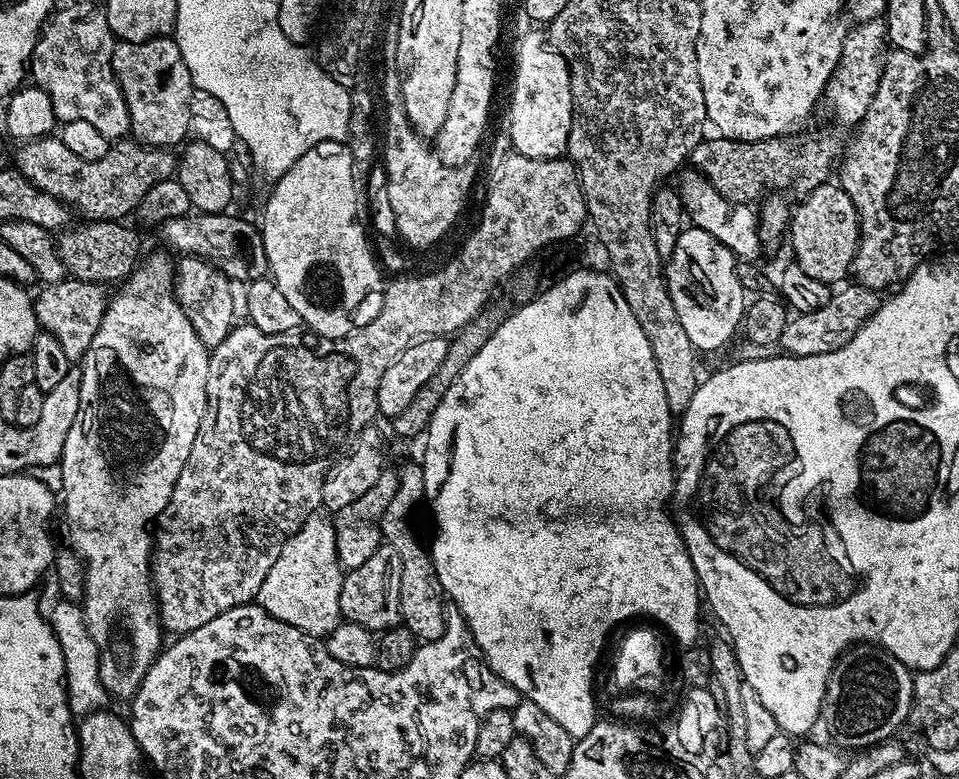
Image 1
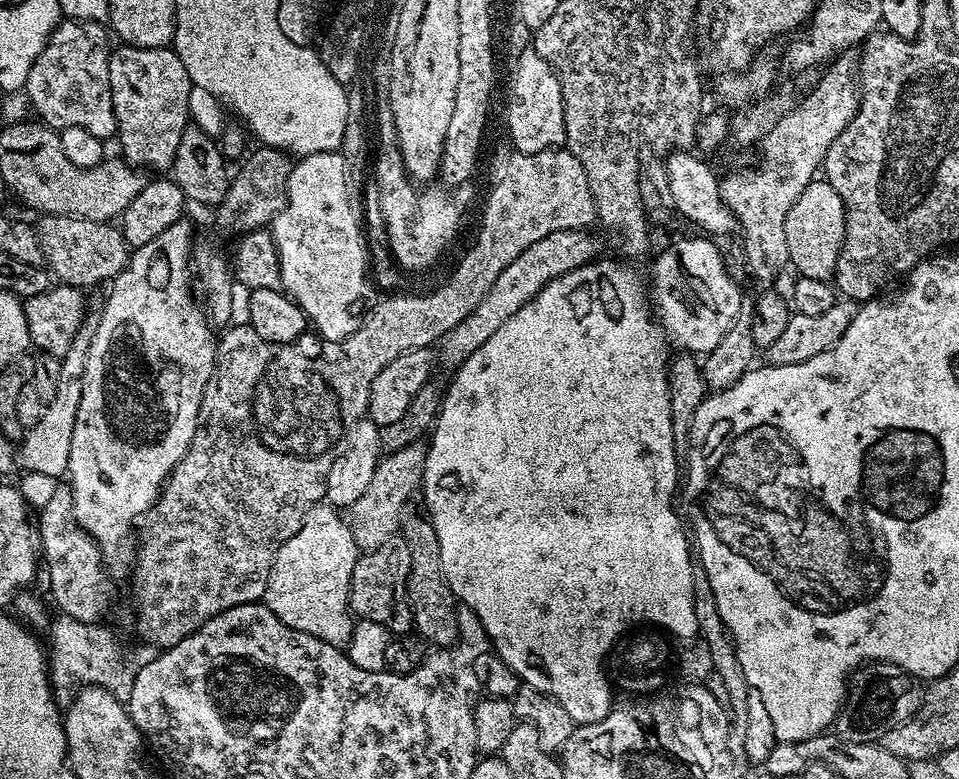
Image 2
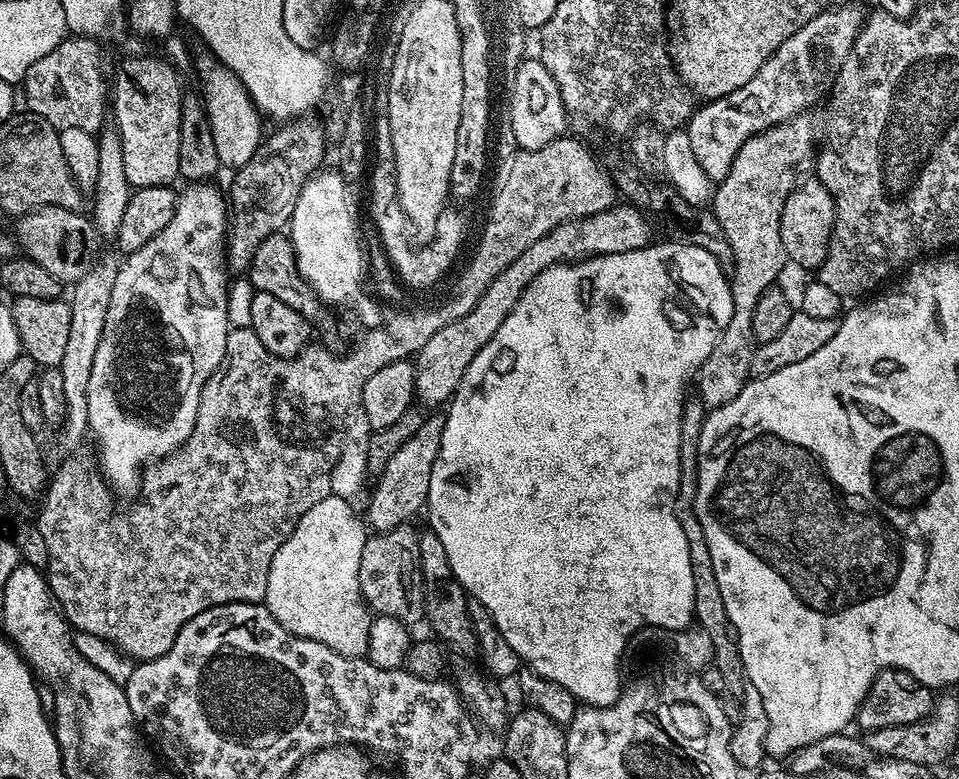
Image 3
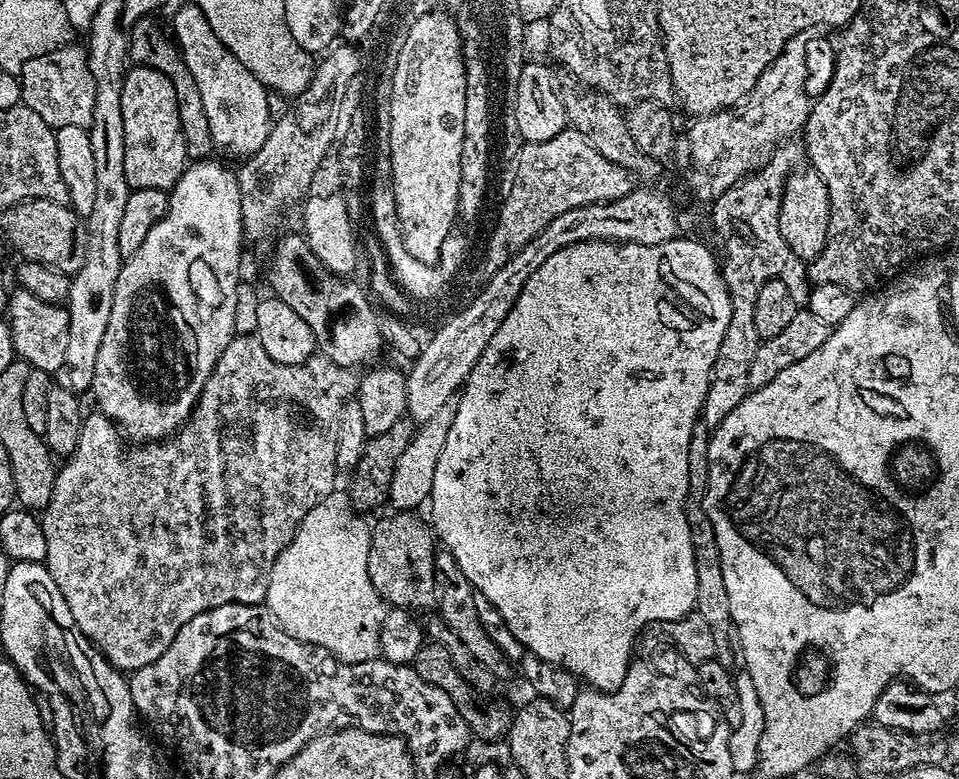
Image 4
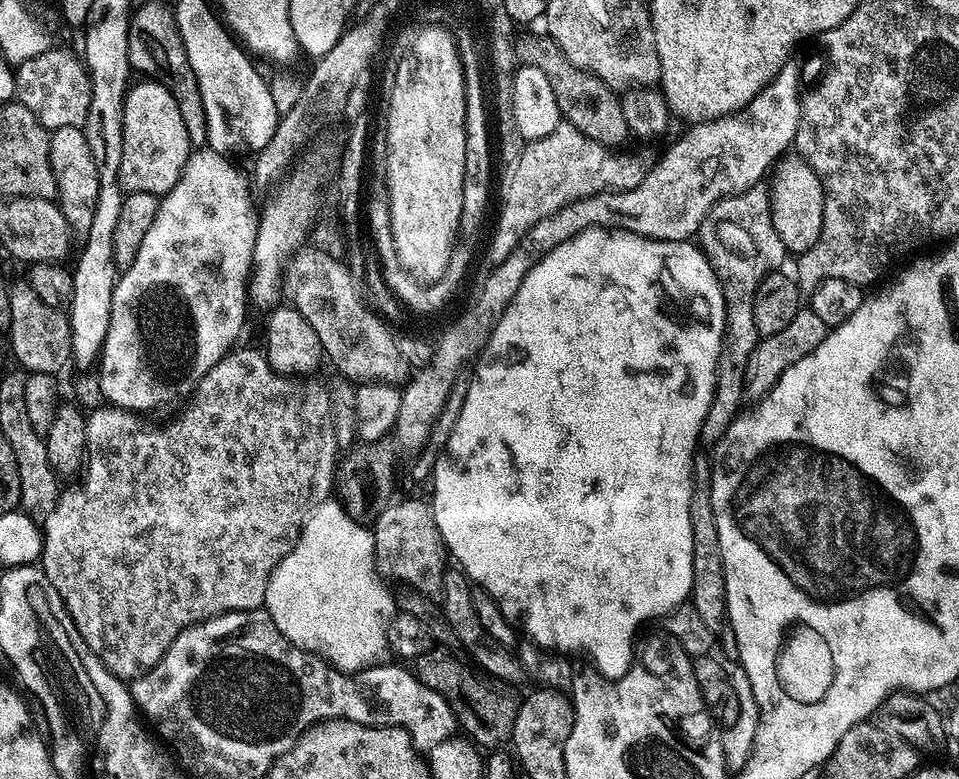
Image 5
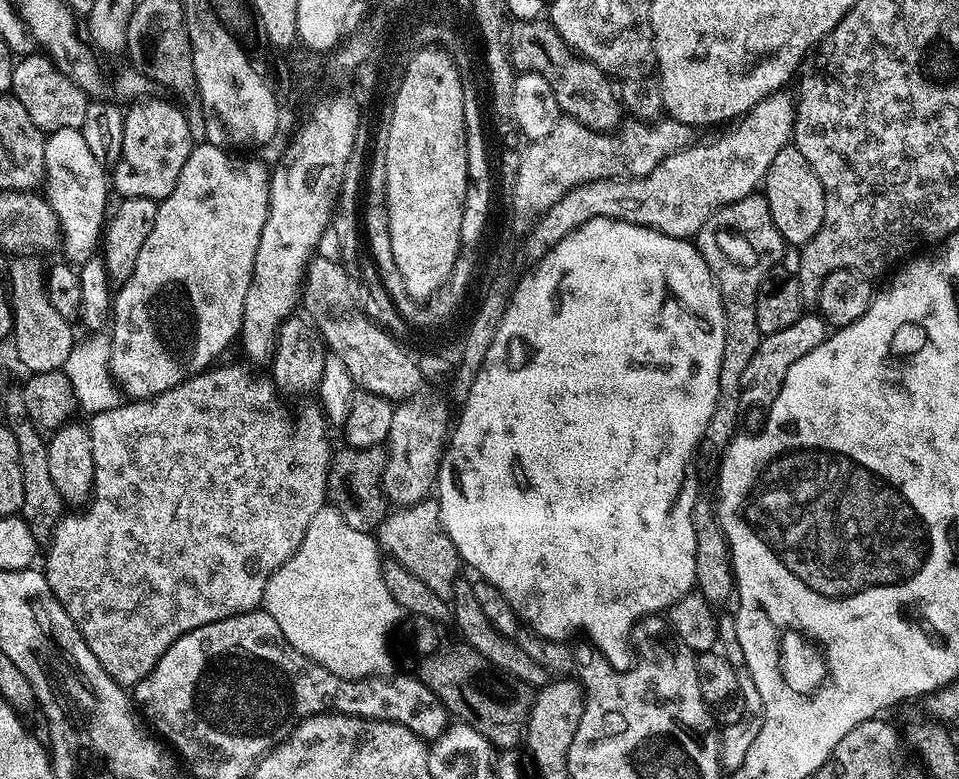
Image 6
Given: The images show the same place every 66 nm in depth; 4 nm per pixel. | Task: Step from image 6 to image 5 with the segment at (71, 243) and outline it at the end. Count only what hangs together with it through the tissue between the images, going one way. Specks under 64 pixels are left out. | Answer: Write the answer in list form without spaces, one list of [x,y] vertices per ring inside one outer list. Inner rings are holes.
[[[62,126],[51,133],[48,141],[50,166],[56,179],[55,199],[73,233],[87,234],[94,222],[98,202],[98,170],[94,166],[94,154],[90,154],[90,142],[83,127]]]

